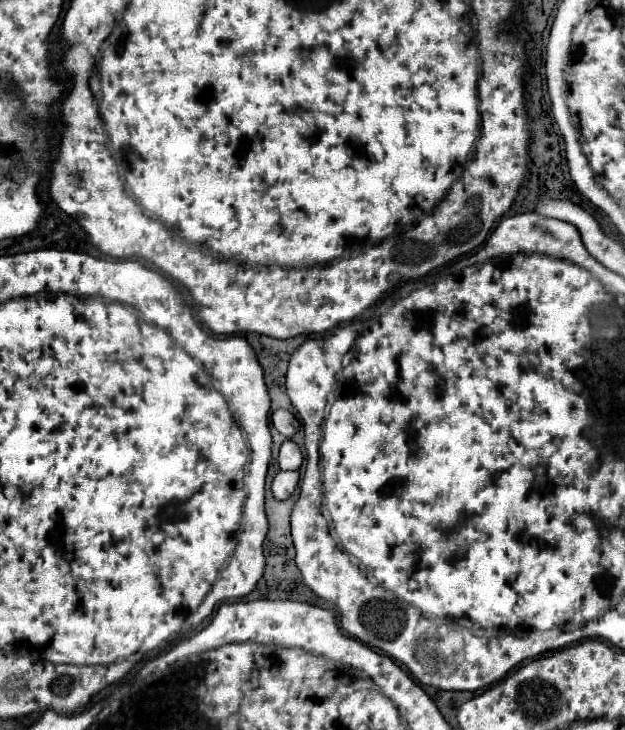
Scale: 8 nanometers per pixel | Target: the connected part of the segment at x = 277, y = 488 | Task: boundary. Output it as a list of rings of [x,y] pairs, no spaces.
[[[278,472],[278,476],[272,482],[272,492],[276,500],[286,500],[294,494],[298,484],[298,472]]]

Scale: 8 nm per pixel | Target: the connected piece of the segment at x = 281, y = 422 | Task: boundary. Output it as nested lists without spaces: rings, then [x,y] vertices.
[[[276,410],[274,414],[272,414],[272,424],[274,424],[274,428],[282,434],[282,436],[286,436],[286,438],[292,438],[296,432],[298,432],[298,428],[300,428],[300,422],[294,418],[294,414],[292,412],[288,412],[288,410]]]

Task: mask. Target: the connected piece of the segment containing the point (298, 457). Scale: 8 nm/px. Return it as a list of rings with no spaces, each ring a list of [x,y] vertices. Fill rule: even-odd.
[[[286,440],[280,448],[278,462],[280,462],[282,470],[298,470],[302,466],[302,454],[300,454],[298,444],[292,440]]]

